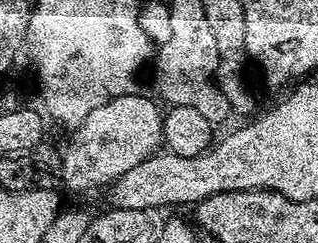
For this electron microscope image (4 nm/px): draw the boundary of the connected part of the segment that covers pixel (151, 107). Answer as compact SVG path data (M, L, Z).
M141 92L117 96L101 108L93 108L80 126L70 131L67 147L62 147L62 185L71 190L99 190L116 182L129 168L160 149L163 140L163 115L160 103L145 98Z

